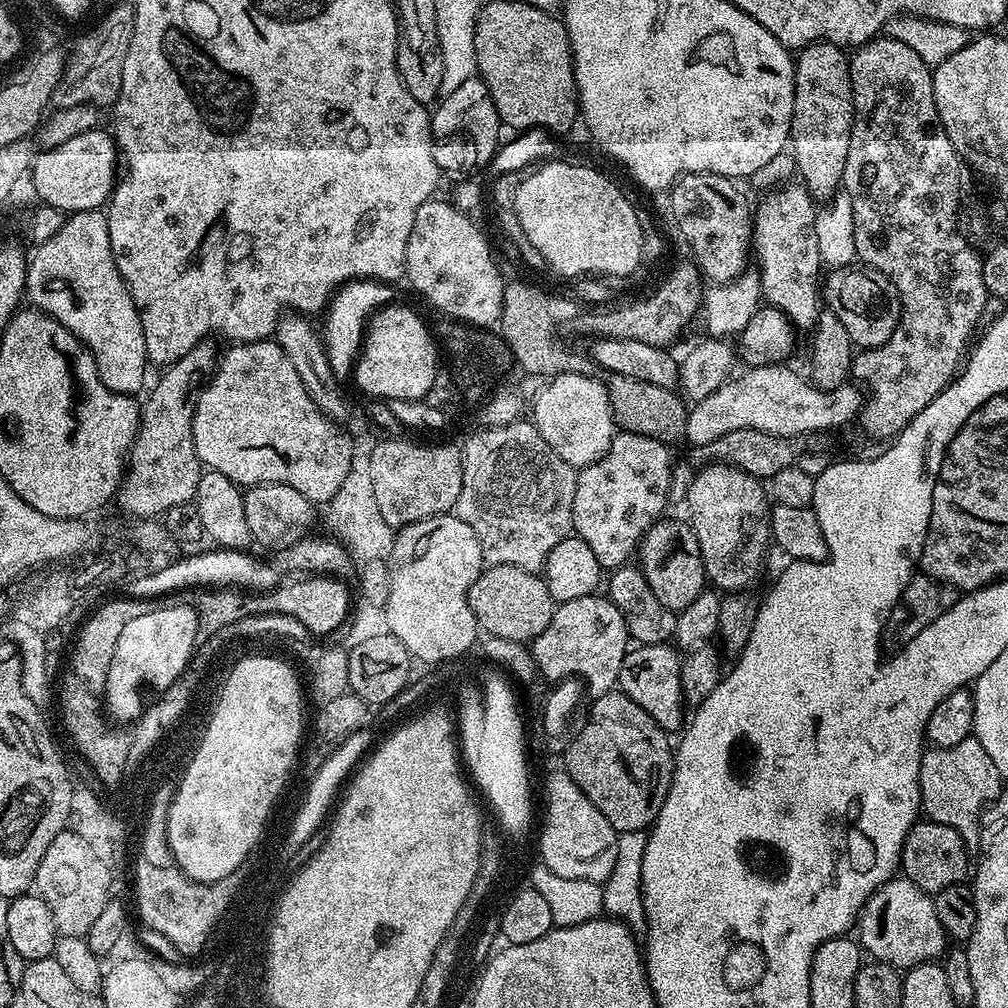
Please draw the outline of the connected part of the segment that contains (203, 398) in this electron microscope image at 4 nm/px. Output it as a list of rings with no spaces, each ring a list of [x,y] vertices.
[[[253,339],[252,344],[236,344],[228,353],[219,357],[216,371],[212,373],[207,384],[200,389],[195,397],[196,409],[192,419],[192,433],[194,434],[194,450],[198,454],[201,465],[205,469],[222,474],[226,478],[236,481],[241,486],[255,486],[257,484],[281,484],[282,486],[294,486],[298,494],[302,494],[313,505],[324,506],[334,498],[338,488],[346,479],[347,472],[351,469],[352,442],[353,437],[340,429],[339,423],[333,422],[320,412],[318,406],[311,400],[307,393],[306,386],[302,384],[302,379],[294,370],[293,363],[290,362],[286,354],[282,351],[275,339],[266,340]]]

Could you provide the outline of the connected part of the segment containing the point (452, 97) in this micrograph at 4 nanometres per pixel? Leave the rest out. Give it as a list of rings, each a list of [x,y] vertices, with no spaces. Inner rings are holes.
[[[479,75],[471,76],[466,82],[462,82],[462,86],[447,93],[435,108],[430,116],[434,145],[432,153],[441,173],[472,174],[475,168],[486,167],[491,162],[492,155],[498,150],[498,130],[502,123],[490,98],[486,82],[481,80]]]

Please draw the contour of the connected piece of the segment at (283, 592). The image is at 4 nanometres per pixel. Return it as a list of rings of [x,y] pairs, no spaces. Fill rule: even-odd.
[[[309,575],[307,578],[292,578],[281,583],[275,590],[265,591],[263,594],[248,594],[244,600],[244,616],[259,616],[263,613],[280,613],[294,618],[304,627],[305,633],[313,632],[316,636],[328,636],[345,627],[350,616],[349,585],[335,576]],[[304,579],[304,580],[302,580]],[[324,594],[336,594],[336,606],[324,606]],[[345,619],[345,622],[344,622]]]

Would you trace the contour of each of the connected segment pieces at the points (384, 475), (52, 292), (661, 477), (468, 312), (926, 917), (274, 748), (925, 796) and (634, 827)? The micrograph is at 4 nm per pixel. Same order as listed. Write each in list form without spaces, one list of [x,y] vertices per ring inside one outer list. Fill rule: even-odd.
[[[380,438],[378,440],[376,447],[374,447],[374,452],[369,454],[370,482],[373,484],[375,501],[378,502],[379,513],[382,514],[386,523],[393,530],[405,528],[408,524],[425,520],[431,516],[443,516],[455,509],[458,502],[458,494],[462,494],[462,458],[460,457],[460,453],[461,449],[457,445],[455,448],[452,444],[415,444],[412,440],[386,440],[386,438]]]
[[[100,210],[71,213],[65,219],[62,230],[58,230],[54,238],[46,238],[46,242],[35,245],[34,251],[36,253],[31,253],[28,261],[28,277],[24,283],[27,303],[36,311],[45,312],[50,318],[62,322],[62,326],[70,329],[91,350],[98,374],[110,391],[120,392],[124,396],[136,394],[144,384],[144,371],[150,368],[150,361],[134,298],[110,250],[107,215]]]
[[[620,430],[613,435],[612,445],[602,459],[579,469],[574,490],[572,527],[575,535],[581,536],[586,546],[594,550],[594,558],[598,558],[601,569],[615,570],[625,567],[631,556],[633,559],[649,528],[665,515],[664,507],[670,504],[669,488],[674,469],[674,461],[672,462],[668,448],[669,445],[661,439]]]
[[[433,198],[427,200],[414,214],[414,230],[410,230],[410,238],[406,246],[406,280],[409,280],[434,307],[445,312],[445,317],[456,322],[473,326],[492,326],[500,319],[503,304],[505,277],[500,277],[500,268],[492,257],[492,248],[486,237],[480,233],[473,217],[460,213],[453,203],[447,199]]]
[[[905,878],[887,880],[865,902],[858,917],[859,928],[861,949],[867,955],[869,952],[873,961],[890,964],[899,970],[939,961],[950,944],[942,922],[938,922],[938,910],[934,910],[932,896]]]
[[[248,660],[241,668],[237,669],[236,676],[231,676],[228,685],[222,690],[220,710],[212,713],[209,718],[208,728],[204,730],[196,750],[192,755],[184,775],[177,786],[177,792],[173,794],[172,804],[169,806],[168,816],[168,844],[172,852],[175,867],[179,868],[185,876],[196,881],[197,884],[212,884],[219,879],[226,878],[235,870],[249,855],[254,852],[255,844],[259,842],[260,835],[264,832],[264,823],[272,812],[272,803],[276,795],[284,788],[284,779],[296,760],[296,751],[300,748],[300,727],[304,724],[304,708],[300,705],[300,692],[296,689],[296,676],[291,663],[280,668],[274,660]]]
[[[975,735],[953,748],[929,747],[920,757],[920,807],[929,821],[953,827],[968,846],[980,843],[980,816],[1000,794],[1002,778]]]
[[[622,691],[603,692],[591,702],[592,709],[587,709],[585,725],[578,729],[576,737],[568,743],[563,753],[563,767],[582,794],[586,794],[586,798],[590,798],[590,802],[602,810],[606,822],[610,822],[616,833],[643,832],[656,820],[672,785],[674,748],[671,743],[668,745],[669,733],[663,732],[658,722],[654,722],[654,718],[642,710],[642,706],[638,706],[638,702]]]

